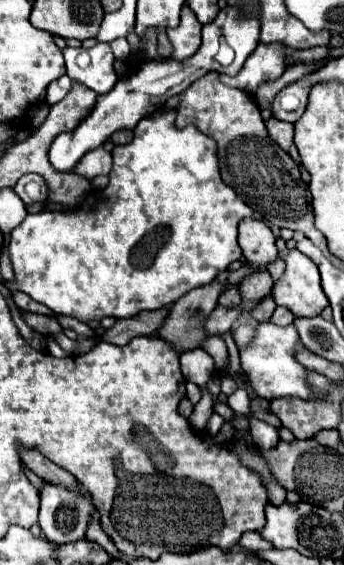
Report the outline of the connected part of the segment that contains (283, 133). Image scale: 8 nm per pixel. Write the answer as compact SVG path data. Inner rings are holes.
M269 117L265 121L267 125L267 131L269 131L269 137L279 143L281 147L285 147L285 151L293 145L293 125L287 123L287 121L279 121L277 117Z

